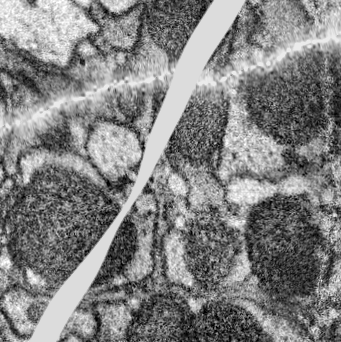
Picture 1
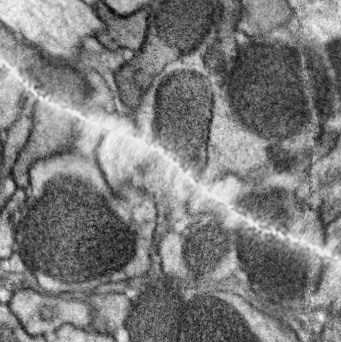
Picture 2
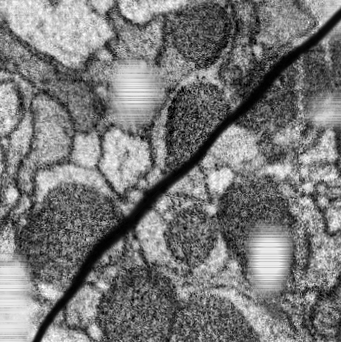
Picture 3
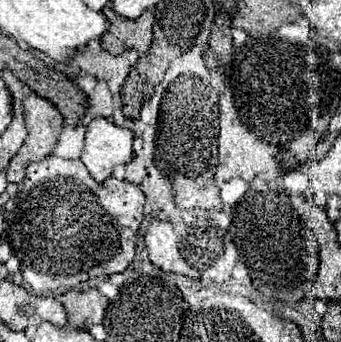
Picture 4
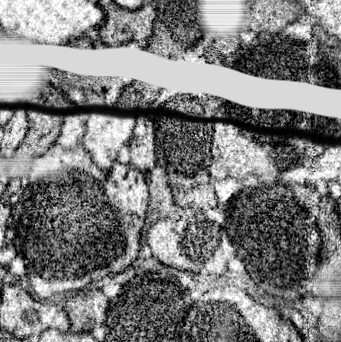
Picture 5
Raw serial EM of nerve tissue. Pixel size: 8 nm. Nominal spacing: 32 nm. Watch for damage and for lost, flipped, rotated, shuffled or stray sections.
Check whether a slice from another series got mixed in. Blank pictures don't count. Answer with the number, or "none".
none

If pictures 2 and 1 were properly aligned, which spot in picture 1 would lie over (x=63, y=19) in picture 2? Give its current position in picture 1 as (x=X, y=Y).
(x=53, y=24)

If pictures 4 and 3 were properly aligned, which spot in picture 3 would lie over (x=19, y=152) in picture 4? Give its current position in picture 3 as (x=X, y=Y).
(x=28, y=156)

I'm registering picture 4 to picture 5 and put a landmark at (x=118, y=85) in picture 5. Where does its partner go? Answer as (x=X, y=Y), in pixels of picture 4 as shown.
(x=124, y=65)

